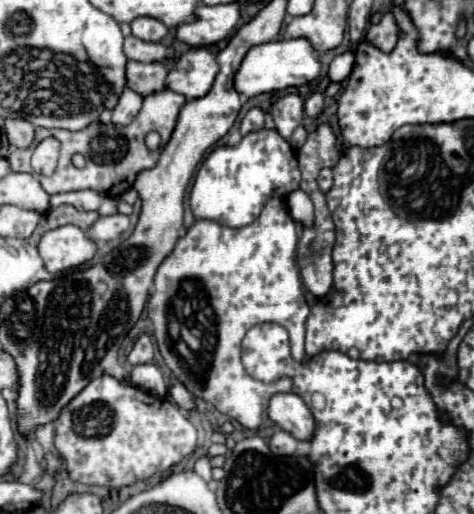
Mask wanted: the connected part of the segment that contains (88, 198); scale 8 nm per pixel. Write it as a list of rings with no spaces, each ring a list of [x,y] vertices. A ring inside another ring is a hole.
[[[70,191],[70,193],[56,193],[50,197],[50,207],[58,205],[72,205],[78,211],[96,211],[102,203],[102,195],[96,191]]]

